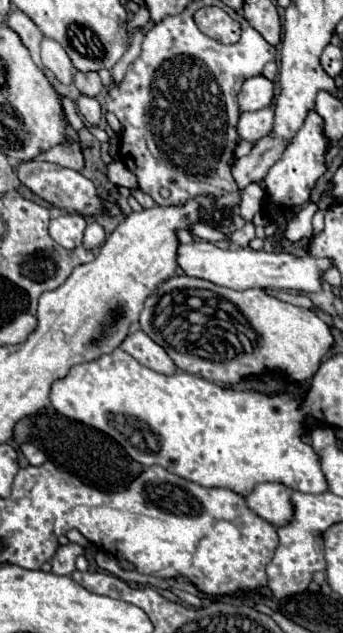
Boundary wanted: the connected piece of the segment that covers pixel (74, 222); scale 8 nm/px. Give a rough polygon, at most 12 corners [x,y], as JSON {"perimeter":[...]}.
{"perimeter":[[59,214],[51,238],[69,250],[81,246],[85,218]]}

